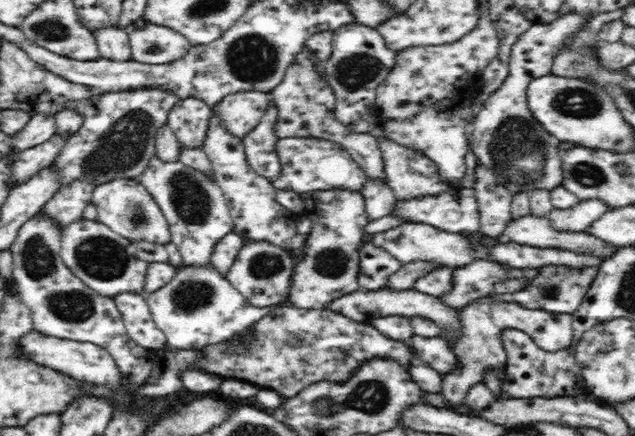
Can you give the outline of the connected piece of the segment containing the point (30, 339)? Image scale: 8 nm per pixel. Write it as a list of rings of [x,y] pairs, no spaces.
[[[32,330],[20,337],[18,346],[20,346],[22,354],[28,356],[32,362],[72,376],[75,380],[87,381],[92,384],[105,384],[107,387],[120,387],[122,384],[122,374],[119,373],[114,358],[106,347],[96,343],[47,336]]]

